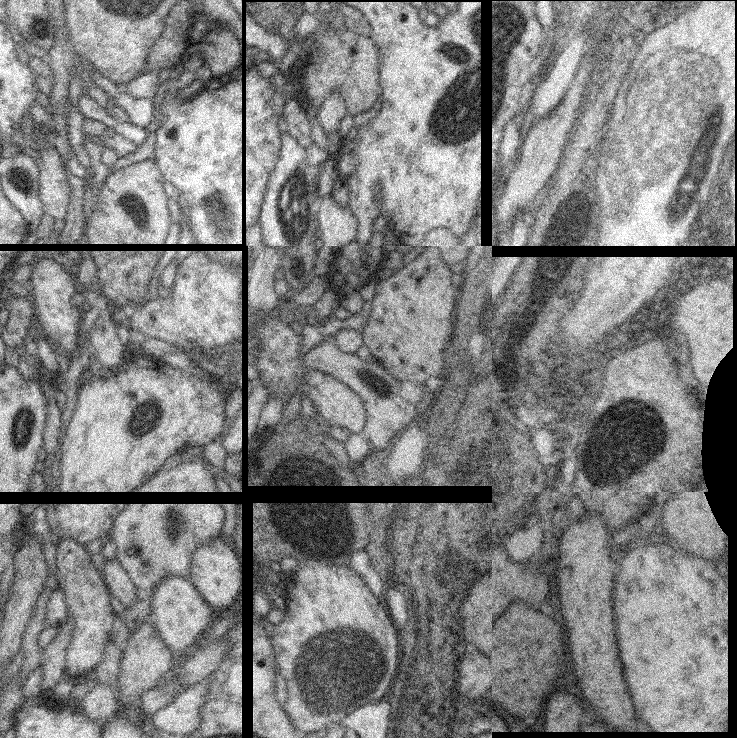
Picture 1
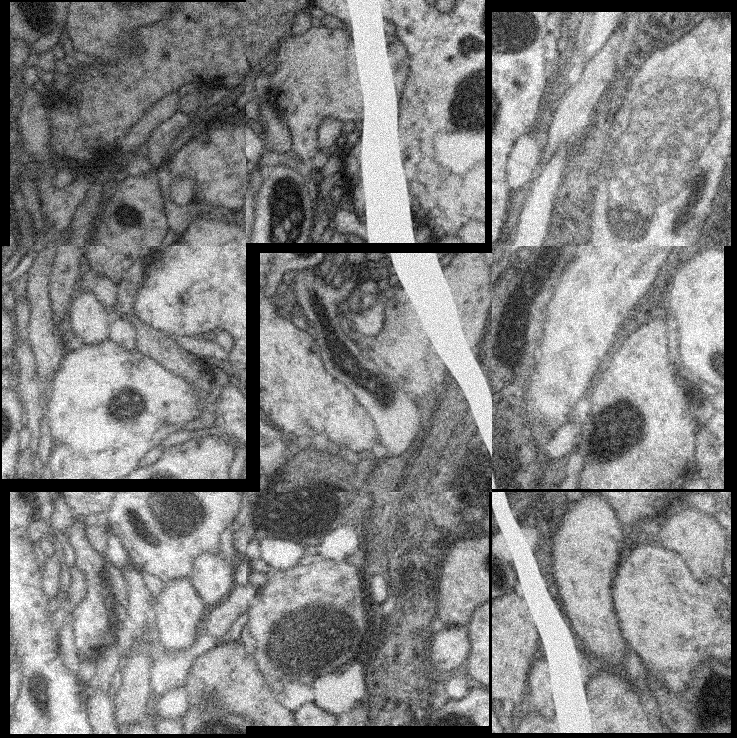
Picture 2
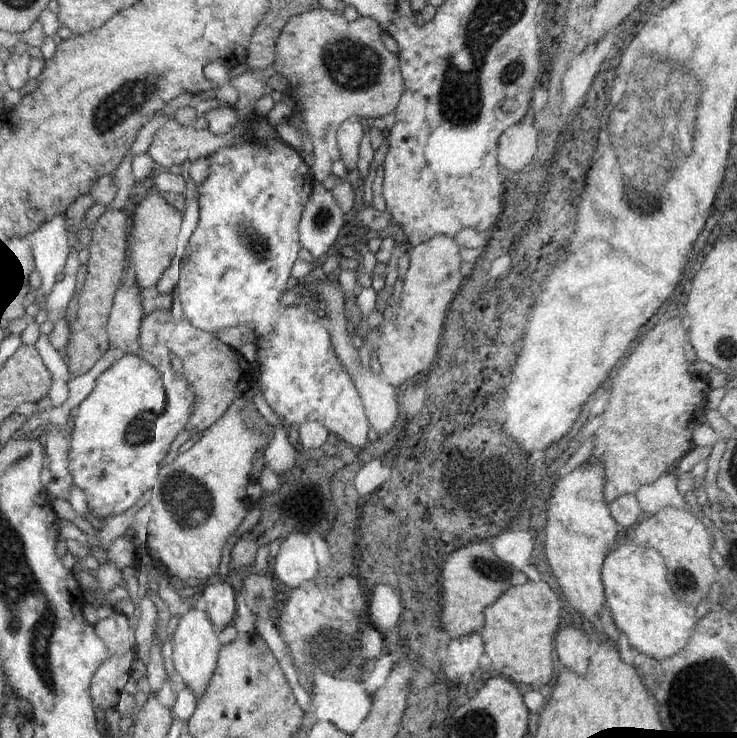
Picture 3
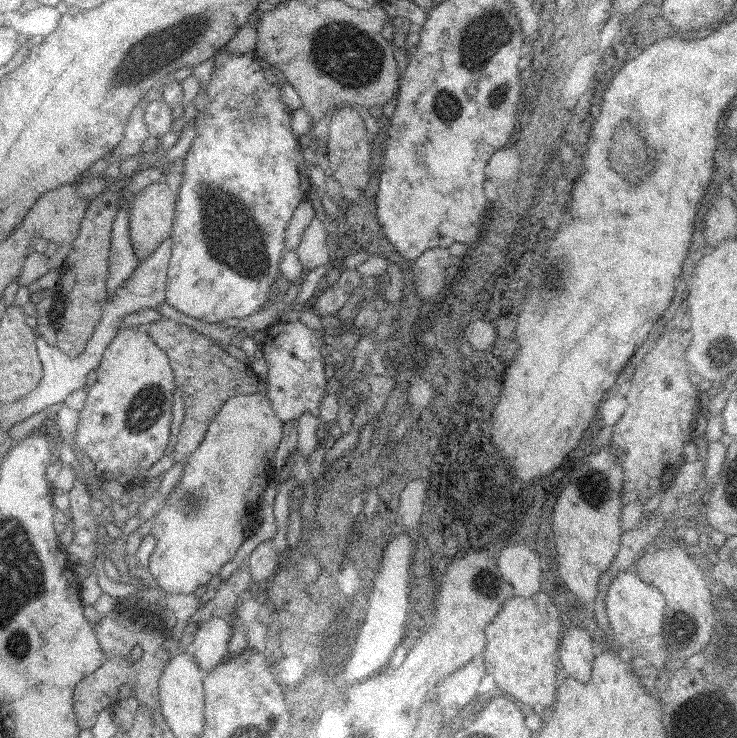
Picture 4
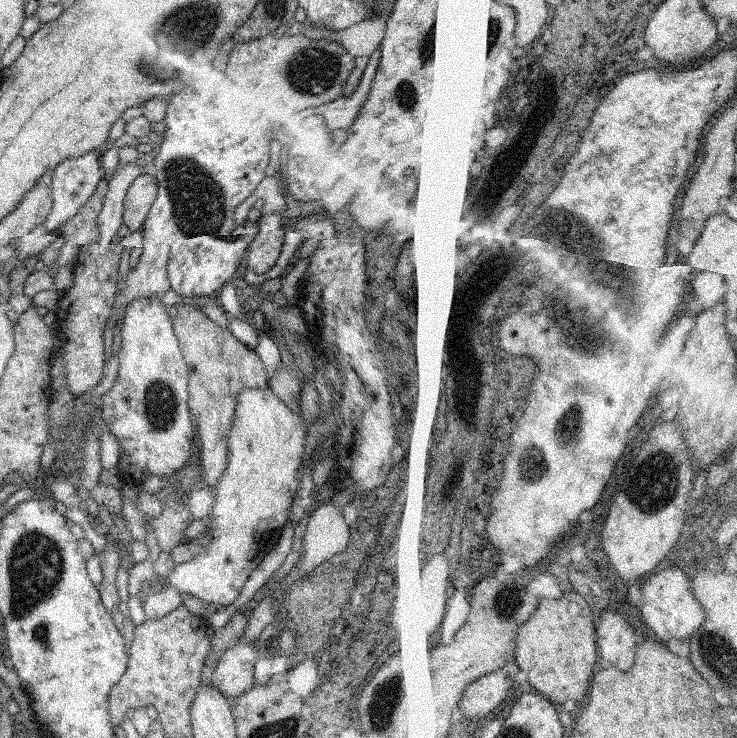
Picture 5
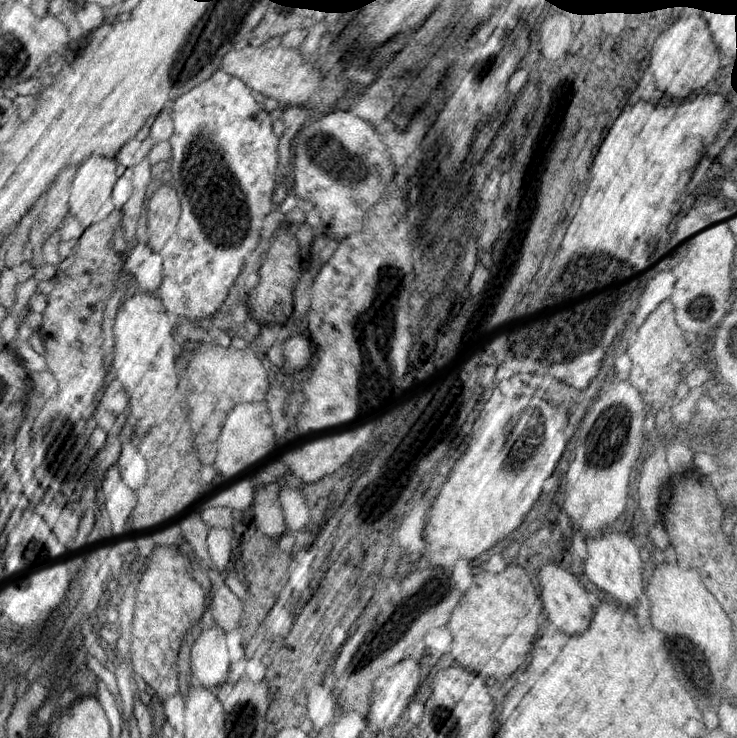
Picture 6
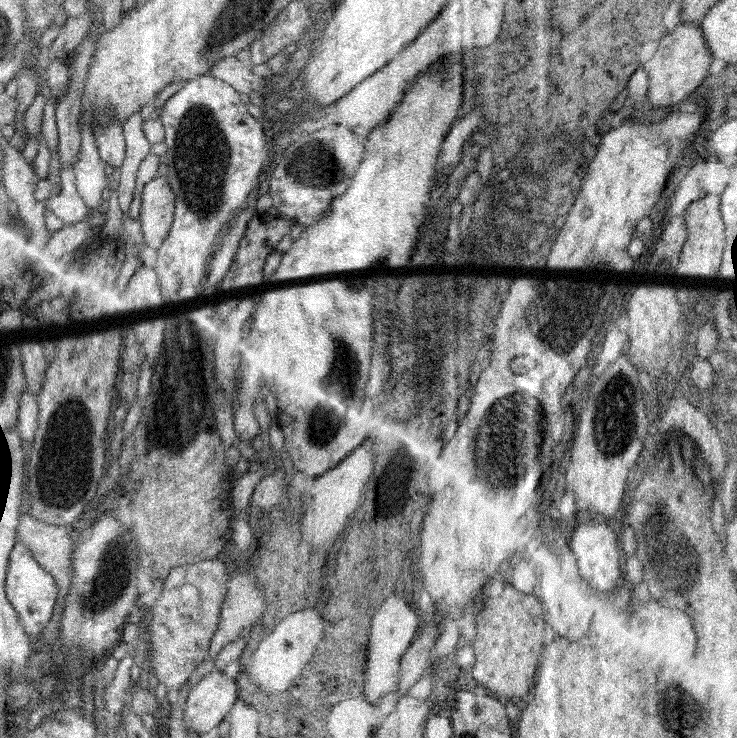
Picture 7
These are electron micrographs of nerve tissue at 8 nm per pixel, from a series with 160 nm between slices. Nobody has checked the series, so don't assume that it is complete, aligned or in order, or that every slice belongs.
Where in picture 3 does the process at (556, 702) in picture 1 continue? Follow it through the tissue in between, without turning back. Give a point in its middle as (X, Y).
(572, 645)

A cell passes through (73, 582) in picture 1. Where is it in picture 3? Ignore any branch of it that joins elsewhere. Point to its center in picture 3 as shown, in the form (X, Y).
(108, 688)

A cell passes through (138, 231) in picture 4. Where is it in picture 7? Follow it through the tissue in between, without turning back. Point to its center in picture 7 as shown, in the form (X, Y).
(158, 208)

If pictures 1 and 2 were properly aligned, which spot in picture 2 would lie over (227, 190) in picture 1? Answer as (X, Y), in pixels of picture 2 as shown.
(227, 198)

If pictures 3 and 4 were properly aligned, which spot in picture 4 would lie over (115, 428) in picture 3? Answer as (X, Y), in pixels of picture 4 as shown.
(120, 408)

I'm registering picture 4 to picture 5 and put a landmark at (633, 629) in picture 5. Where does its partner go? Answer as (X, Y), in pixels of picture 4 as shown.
(591, 622)

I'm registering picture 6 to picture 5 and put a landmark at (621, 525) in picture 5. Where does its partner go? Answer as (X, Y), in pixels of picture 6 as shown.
(571, 495)

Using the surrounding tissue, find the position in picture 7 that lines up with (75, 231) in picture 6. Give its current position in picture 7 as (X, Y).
(74, 221)

